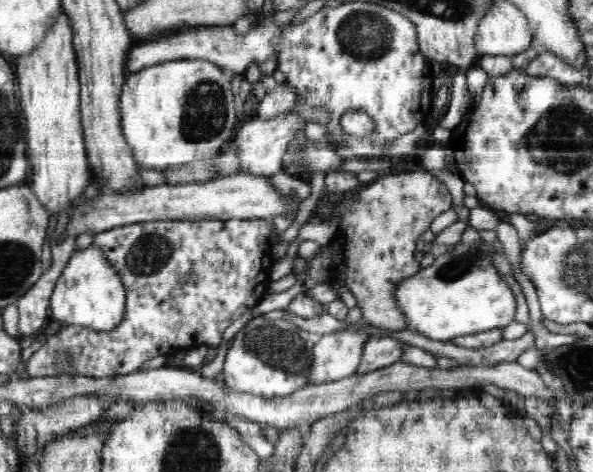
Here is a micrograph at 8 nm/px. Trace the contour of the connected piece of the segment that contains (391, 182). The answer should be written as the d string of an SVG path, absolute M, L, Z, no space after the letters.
M415 171L415 173L401 172L401 175L382 175L371 183L361 186L353 192L352 197L336 201L334 204L318 205L319 215L325 219L341 218L339 229L329 248L330 270L333 278L342 279L346 283L345 291L350 289L355 295L357 305L362 311L363 321L387 331L403 331L407 329L407 316L399 312L395 302L395 289L405 279L414 277L422 265L413 258L415 243L419 235L429 229L433 219L449 209L453 209L451 194L447 186L437 180L431 173Z

